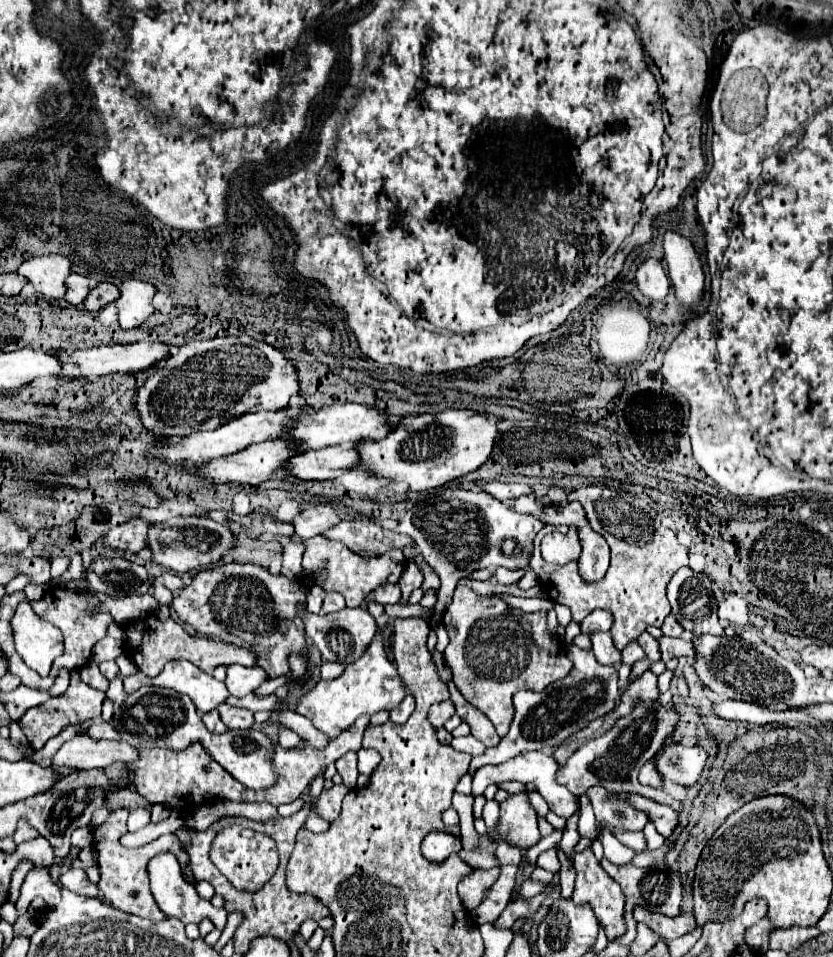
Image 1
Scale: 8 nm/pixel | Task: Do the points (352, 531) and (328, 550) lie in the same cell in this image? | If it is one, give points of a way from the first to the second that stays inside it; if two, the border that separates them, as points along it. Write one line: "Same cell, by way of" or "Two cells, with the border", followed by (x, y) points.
Two cells, with the border (322, 535), (328, 540), (340, 541), (352, 552), (367, 557), (379, 556), (391, 549), (401, 549)

